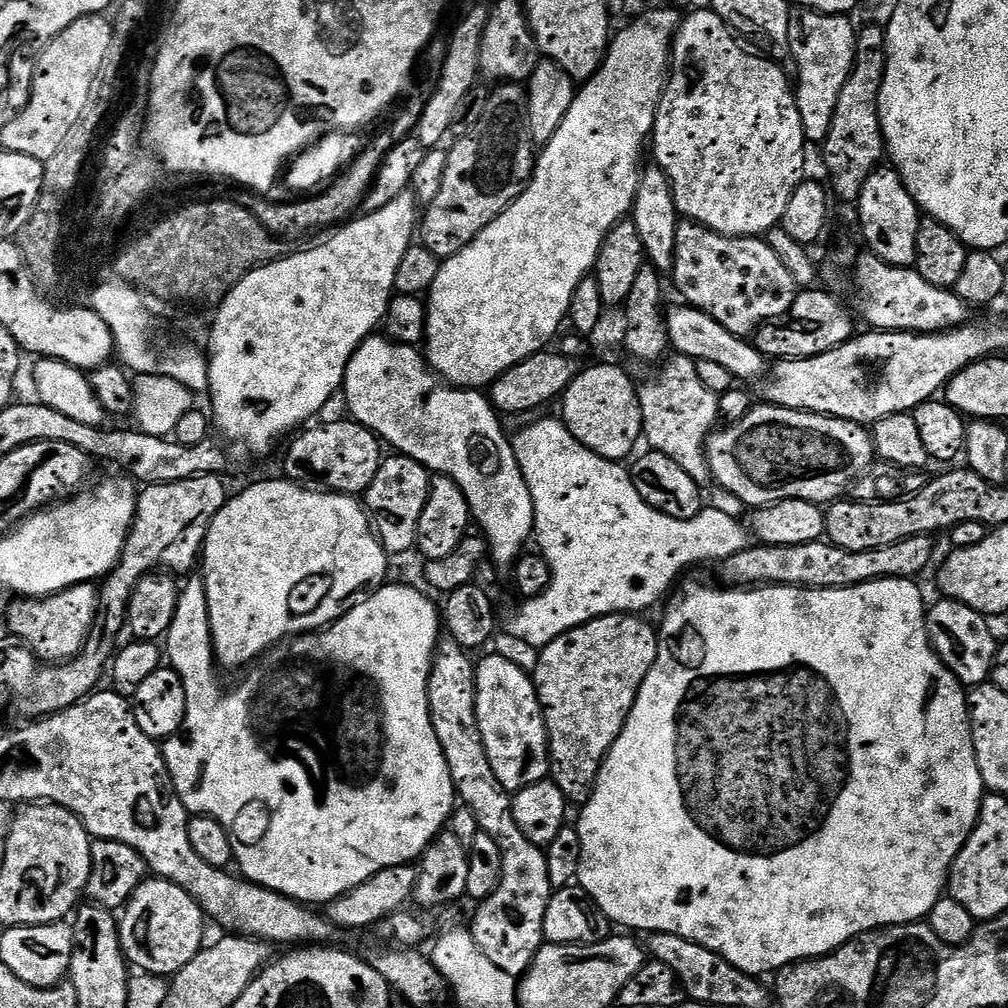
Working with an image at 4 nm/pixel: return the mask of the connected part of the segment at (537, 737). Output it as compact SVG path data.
M488 656L476 664L476 725L482 734L486 758L490 758L490 770L494 770L494 778L498 778L509 794L537 784L549 775L548 731L544 725L544 709L540 706L536 685L527 671L524 673L514 661L504 656Z

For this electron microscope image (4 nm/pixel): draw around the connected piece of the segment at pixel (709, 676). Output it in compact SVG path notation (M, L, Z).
M889 578L889 579L886 579L886 580L871 580L871 581L870 581L870 582L866 582L866 583L865 583L865 584L855 584L855 585L854 585L854 586L850 586L850 587L849 587L849 588L798 588L798 587L795 587L795 586L793 586L793 585L790 585L790 584L773 584L773 585L771 585L771 586L752 586L752 587L749 587L749 588L748 588L748 589L747 589L747 590L737 590L737 589L736 589L736 588L735 588L735 587L732 587L732 586L719 586L719 587L720 587L720 588L688 588L688 589L686 589L686 590L685 590L685 592L684 592L684 597L682 597L682 598L681 598L681 600L680 600L680 601L678 601L678 602L677 602L677 604L672 604L672 605L670 605L670 606L669 606L669 608L668 608L668 613L666 613L666 614L665 614L665 616L664 616L664 621L662 621L662 622L661 622L661 624L658 624L658 635L659 635L659 638L660 638L660 645L659 645L659 646L658 646L658 658L657 658L657 659L656 659L656 661L655 661L655 662L654 662L654 666L653 666L653 667L652 667L652 668L651 668L651 670L650 670L650 671L649 671L649 672L648 672L648 673L647 673L647 674L646 674L646 678L645 678L645 679L644 679L644 681L643 681L643 682L642 682L642 686L641 686L641 687L640 687L640 693L639 693L639 694L638 694L638 698L637 698L637 699L636 699L636 701L635 701L635 702L634 702L634 706L633 706L633 707L632 707L632 709L631 709L631 710L630 710L630 714L629 714L629 715L628 715L628 717L627 717L627 718L626 718L626 726L622 726L622 734L618 734L618 738L617 738L617 739L616 739L616 741L615 741L615 742L614 742L614 746L610 746L610 750L609 750L609 751L608 751L608 753L607 753L607 754L606 754L606 758L605 758L605 759L604 759L604 761L603 761L603 762L602 762L602 766L601 766L601 767L600 767L600 773L599 773L599 774L598 774L598 778L597 778L597 779L596 779L596 785L595 785L595 786L594 786L594 790L593 790L593 791L592 791L592 793L591 793L591 794L590 794L590 798L589 798L589 799L588 799L588 800L587 800L587 802L586 802L586 803L585 803L585 804L584 804L584 805L582 805L582 807L581 807L581 808L580 808L580 809L579 809L579 812L580 812L580 824L579 824L579 823L578 823L578 831L579 831L579 834L580 834L580 841L581 841L581 842L582 842L582 858L581 858L581 859L580 859L580 874L579 874L579 877L578 877L578 884L579 884L579 887L582 887L582 888L584 888L584 889L586 889L586 890L587 890L587 891L588 891L588 893L589 893L589 894L590 894L590 898L591 898L591 899L592 899L592 900L593 900L593 901L594 901L594 903L595 903L595 904L596 904L596 905L597 905L597 906L598 906L598 907L600 907L600 908L601 908L601 910L603 910L603 912L605 912L605 913L606 913L606 914L607 914L607 915L608 915L608 919L609 919L609 920L611 920L611 921L612 921L612 923L613 923L613 925L616 925L616 926L619 926L619 927L620 927L620 924L621 924L621 926L622 926L622 927L624 927L624 928L621 928L621 929L624 929L624 930L632 930L632 929L628 929L628 928L637 928L637 930L638 930L638 931L640 931L640 932L644 932L644 933L643 933L643 934L651 934L651 933L654 933L654 932L665 932L665 933L666 933L666 934L678 934L678 935L679 935L679 936L681 936L681 937L682 937L682 938L686 938L686 939L687 939L687 940L689 940L689 941L690 941L690 942L698 942L698 943L699 943L699 944L701 944L701 945L702 945L702 946L706 946L706 950L714 950L714 954L718 954L718 955L719 955L719 956L721 956L721 957L722 957L722 958L726 958L726 962L730 962L730 966L738 966L738 970L742 970L742 971L743 971L743 972L745 972L745 973L746 973L746 974L750 974L750 975L751 975L751 976L754 976L754 977L757 977L757 978L760 978L760 977L763 977L763 976L764 976L764 975L765 975L765 974L764 974L764 973L763 973L763 972L769 972L769 974L775 974L775 973L777 973L777 972L779 972L779 971L780 971L780 969L781 969L781 968L787 968L787 967L788 967L788 965L790 965L790 964L795 964L795 963L797 963L797 962L803 962L803 961L805 961L805 960L815 960L815 959L816 959L816 957L817 957L817 956L827 956L827 955L828 955L828 953L829 953L829 952L834 952L834 951L836 951L836 949L837 949L837 948L840 948L840 947L841 947L841 946L843 946L843 945L844 945L844 944L845 944L845 943L846 943L846 942L850 942L850 941L851 941L851 940L855 940L855 939L856 939L856 937L857 937L857 936L860 936L860 935L861 935L861 934L862 934L862 933L864 933L864 932L872 932L872 931L873 931L873 930L874 930L874 929L876 929L876 928L891 928L891 927L892 927L892 925L894 925L894 924L915 924L915 923L917 923L917 922L920 922L920 921L923 921L923 920L924 920L924 919L925 919L925 917L927 917L927 914L928 914L928 911L929 911L929 910L931 910L931 909L932 909L932 907L933 907L933 906L935 906L935 905L936 905L936 903L937 903L937 902L938 902L938 901L940 901L940 900L941 900L941 898L942 898L942 897L943 897L943 896L944 896L944 895L945 895L945 892L946 892L946 885L947 885L947 882L948 882L948 877L949 877L949 875L950 875L950 873L951 873L951 871L952 871L952 863L954 863L954 862L955 862L955 860L956 860L956 856L957 856L957 855L958 855L958 853L959 853L959 852L960 852L960 851L961 851L961 850L962 850L962 846L963 846L963 845L964 845L964 843L966 843L966 841L967 841L967 840L968 840L968 839L969 839L969 838L970 838L970 834L971 834L971 833L972 833L972 832L973 832L973 831L974 831L974 830L975 830L975 828L976 828L976 824L977 824L977 823L978 823L978 821L980 821L980 807L981 807L981 806L982 806L982 802L983 802L983 801L984 801L984 797L985 797L985 795L986 795L986 789L985 789L985 787L984 787L984 783L983 783L983 782L982 782L982 774L978 774L978 762L977 762L977 761L976 761L976 755L975 755L975 754L974 754L974 742L973 742L973 741L972 741L972 727L971 727L971 726L970 726L970 722L969 722L969 721L968 721L968 698L967 698L967 695L966 695L966 688L965 688L965 685L963 685L963 684L961 684L961 682L960 682L960 679L959 679L959 678L957 678L957 677L956 677L956 676L955 676L955 675L954 675L954 674L953 674L953 672L952 672L952 671L950 671L950 669L949 669L949 668L947 668L947 667L946 667L946 665L945 665L945 664L943 664L943 663L942 663L942 662L941 662L941 661L940 661L940 655L939 655L939 654L937 654L937 652L936 652L936 651L934 651L934 650L933 650L933 649L932 649L932 640L931 640L931 638L930 638L930 637L929 637L929 636L928 636L928 622L927 622L927 619L926 619L926 603L925 603L925 604L924 604L924 596L923 596L923 594L922 594L922 593L920 593L920 588L919 588L919 586L918 586L918 585L916 585L916 583L917 583L917 581L916 581L916 580L915 580L915 579L912 579L912 578Z

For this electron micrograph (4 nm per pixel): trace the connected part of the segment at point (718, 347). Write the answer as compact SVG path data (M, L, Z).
M691 306L684 308L669 307L666 312L668 322L668 343L681 356L688 356L692 360L705 360L706 362L715 362L730 370L733 378L740 382L763 377L766 372L766 358L755 346L755 343L749 342L745 337L730 334L726 326L714 322L702 310Z

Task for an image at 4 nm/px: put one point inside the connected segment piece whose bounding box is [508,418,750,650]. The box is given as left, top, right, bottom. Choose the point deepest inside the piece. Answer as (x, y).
(609, 551)

